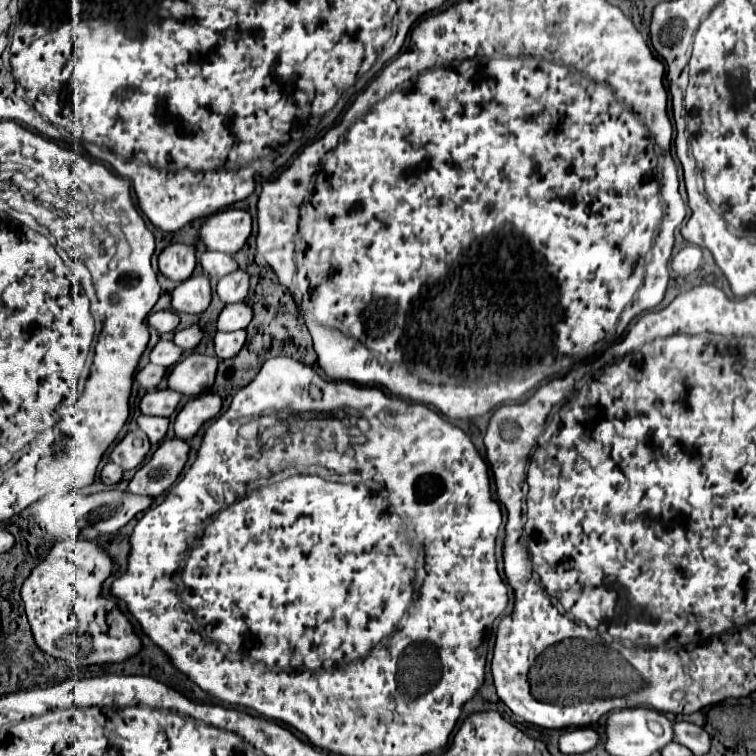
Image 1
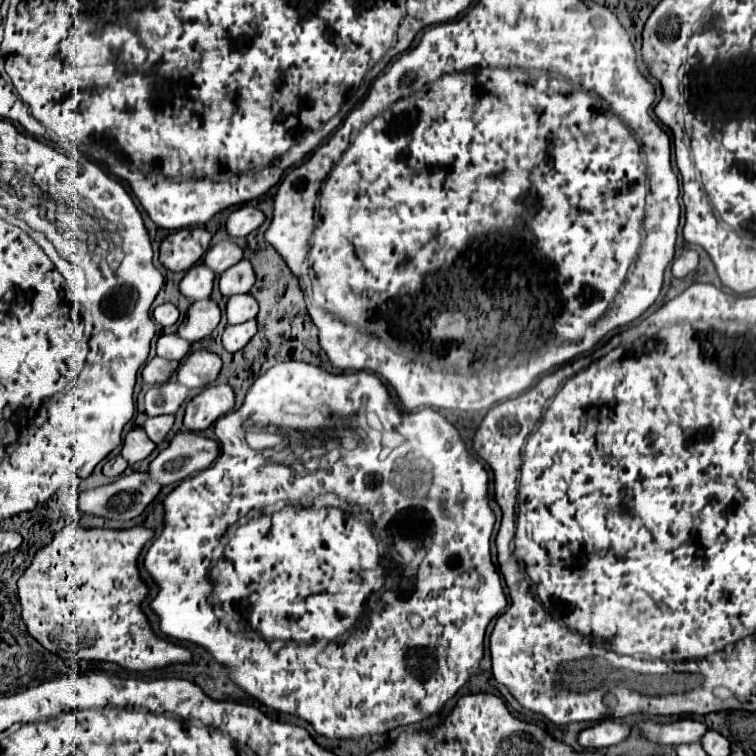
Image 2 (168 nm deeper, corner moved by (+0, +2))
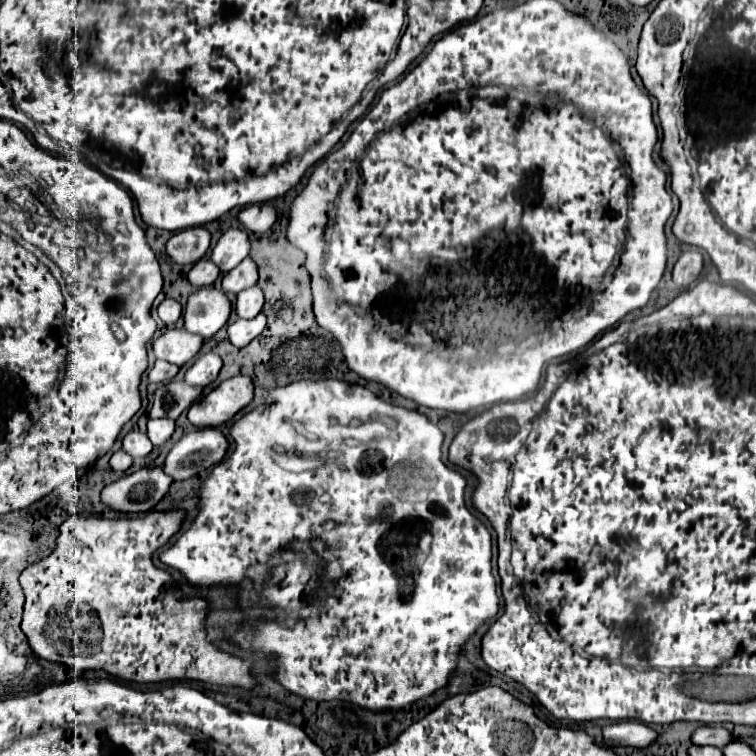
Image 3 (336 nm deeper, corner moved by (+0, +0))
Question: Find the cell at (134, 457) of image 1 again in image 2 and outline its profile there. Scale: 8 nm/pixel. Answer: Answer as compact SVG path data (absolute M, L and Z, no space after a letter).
M134 428L126 434L124 438L124 444L122 444L122 456L134 464L134 462L140 462L144 458L150 456L150 452L154 450L154 442L148 438L148 434L142 430L142 428Z

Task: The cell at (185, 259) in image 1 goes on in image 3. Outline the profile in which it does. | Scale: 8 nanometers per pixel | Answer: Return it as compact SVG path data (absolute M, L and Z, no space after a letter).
M202 226L180 230L166 244L168 256L180 266L196 264L198 260L204 258L208 248L210 248L210 232Z

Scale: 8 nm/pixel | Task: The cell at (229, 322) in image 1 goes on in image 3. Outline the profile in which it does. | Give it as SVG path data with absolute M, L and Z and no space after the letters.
M252 286L252 288L246 288L238 294L236 298L236 314L238 318L254 318L264 306L264 296L262 296L262 290L258 286Z

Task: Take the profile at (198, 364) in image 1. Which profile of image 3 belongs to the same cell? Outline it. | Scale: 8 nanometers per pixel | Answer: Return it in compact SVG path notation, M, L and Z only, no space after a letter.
M202 354L198 356L198 360L186 370L184 382L190 386L208 386L218 378L218 372L222 368L222 360L218 354Z

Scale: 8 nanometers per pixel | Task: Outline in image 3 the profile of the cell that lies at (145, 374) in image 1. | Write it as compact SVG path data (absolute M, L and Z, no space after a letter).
M156 360L154 368L148 372L148 380L150 382L168 382L172 380L176 374L178 374L178 366L170 364L170 362L164 362L164 360Z

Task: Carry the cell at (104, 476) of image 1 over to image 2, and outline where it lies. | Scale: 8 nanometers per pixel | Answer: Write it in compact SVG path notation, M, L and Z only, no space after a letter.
M114 456L114 458L110 458L110 460L104 464L102 472L104 472L104 476L116 478L116 476L120 476L120 474L126 470L126 466L128 466L128 462L126 462L122 456Z

